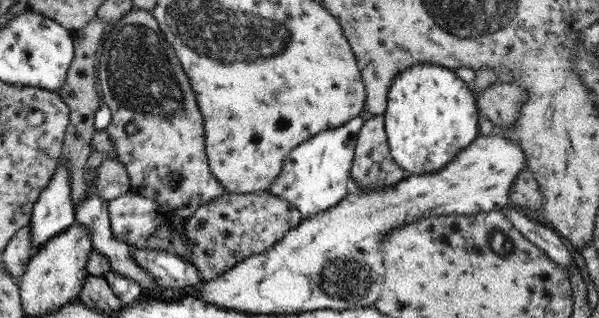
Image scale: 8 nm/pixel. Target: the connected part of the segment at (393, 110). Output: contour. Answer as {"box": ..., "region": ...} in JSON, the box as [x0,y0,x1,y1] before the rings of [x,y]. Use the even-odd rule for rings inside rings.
{"box":[382,64,479,174],"region":[[[416,64],[398,72],[390,82],[382,114],[392,160],[404,174],[439,171],[479,136],[477,113],[471,86],[458,78],[452,69]]]}

